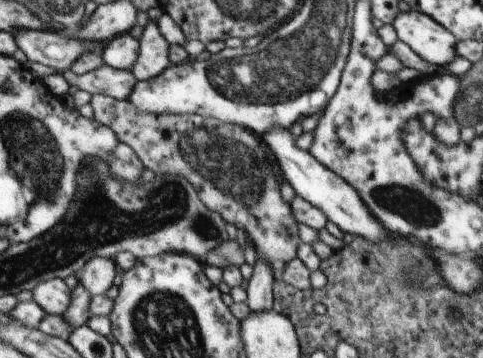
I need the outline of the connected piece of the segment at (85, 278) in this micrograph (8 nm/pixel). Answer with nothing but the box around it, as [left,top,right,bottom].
[77,257,118,295]

